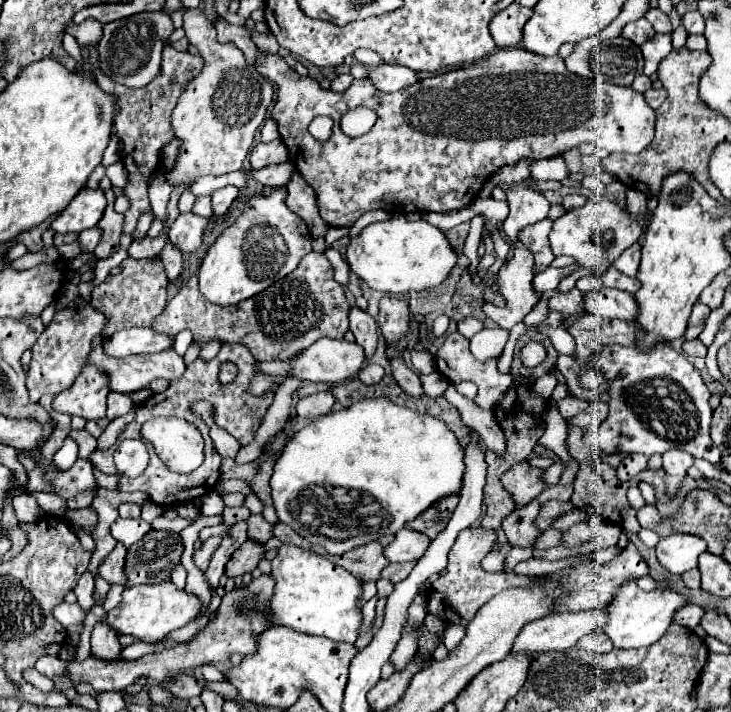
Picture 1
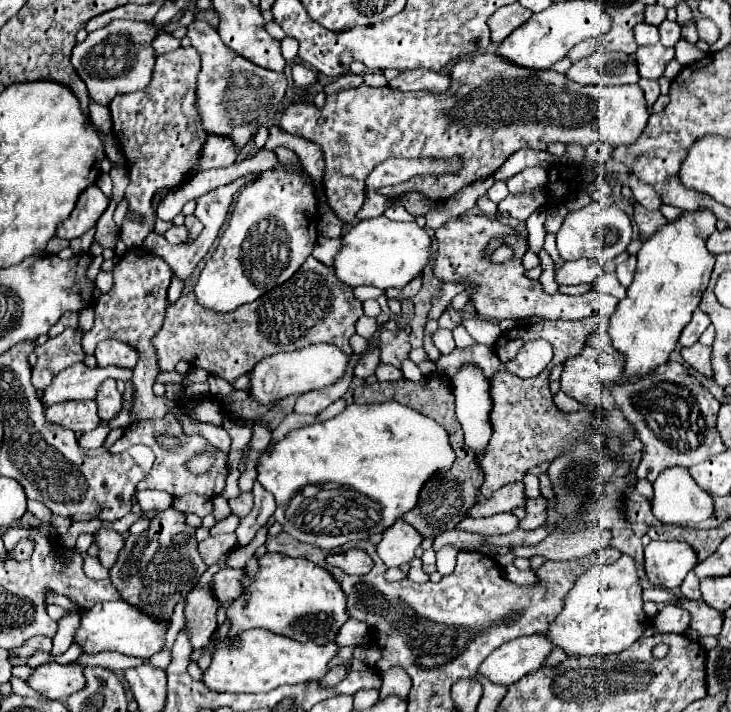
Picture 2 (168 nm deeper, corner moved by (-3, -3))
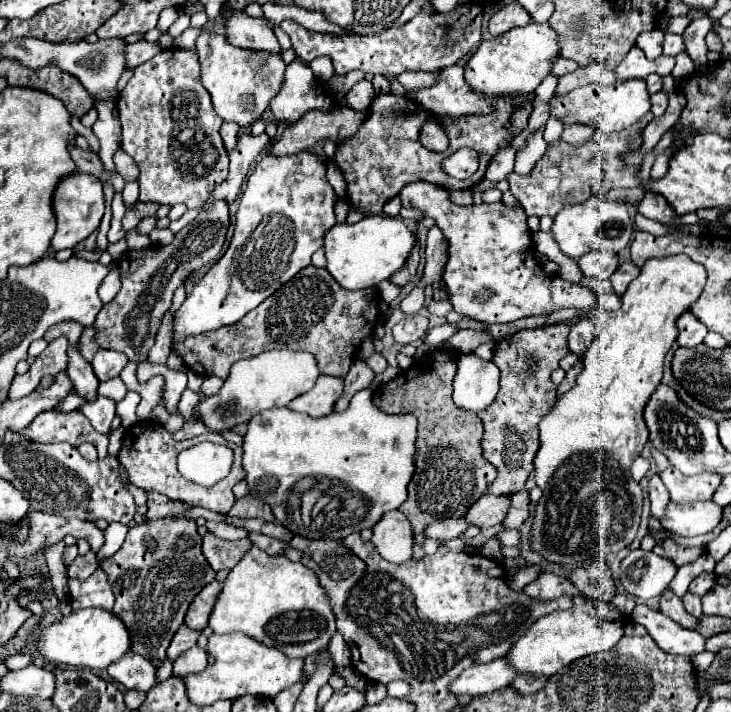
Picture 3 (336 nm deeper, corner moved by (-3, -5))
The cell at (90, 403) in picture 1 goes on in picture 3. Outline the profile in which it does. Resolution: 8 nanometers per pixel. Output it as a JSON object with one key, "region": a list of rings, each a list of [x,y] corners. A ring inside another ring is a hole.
{"region":[[[54,410],[40,412],[38,418],[34,418],[26,430],[20,432],[22,438],[28,442],[70,442],[74,448],[78,448],[84,442],[90,442],[98,450],[98,458],[104,458],[108,454],[108,436],[96,432],[88,418],[74,410],[70,414],[58,414]]]}

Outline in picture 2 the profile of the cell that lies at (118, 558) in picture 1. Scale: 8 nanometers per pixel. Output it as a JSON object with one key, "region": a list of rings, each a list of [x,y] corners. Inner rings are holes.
{"region":[[[98,530],[94,536],[96,536],[98,548],[100,548],[98,560],[102,562],[102,566],[106,570],[110,570],[118,560],[118,554],[120,554],[120,550],[124,546],[124,538],[114,530]]]}

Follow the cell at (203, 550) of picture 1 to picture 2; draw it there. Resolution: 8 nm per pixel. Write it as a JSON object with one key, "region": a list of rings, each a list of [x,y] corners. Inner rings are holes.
{"region":[[[220,534],[220,536],[208,536],[206,540],[202,540],[198,544],[198,552],[204,560],[206,566],[216,564],[228,550],[232,550],[232,546],[236,544],[236,536],[234,534]]]}

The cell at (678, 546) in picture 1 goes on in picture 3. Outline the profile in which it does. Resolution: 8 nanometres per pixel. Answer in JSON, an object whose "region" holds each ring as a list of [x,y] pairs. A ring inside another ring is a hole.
{"region":[[[632,550],[620,562],[620,586],[628,596],[648,600],[660,596],[676,574],[676,566],[654,552]]]}

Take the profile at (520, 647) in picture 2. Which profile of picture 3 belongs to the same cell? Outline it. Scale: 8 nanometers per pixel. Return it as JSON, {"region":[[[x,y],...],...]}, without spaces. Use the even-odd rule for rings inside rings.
{"region":[[[502,658],[482,664],[482,666],[472,666],[468,670],[464,670],[452,684],[450,684],[450,694],[458,696],[482,696],[482,694],[490,694],[496,692],[500,688],[510,686],[514,680],[514,674],[510,674],[510,670],[506,670],[506,662],[502,662]]]}

